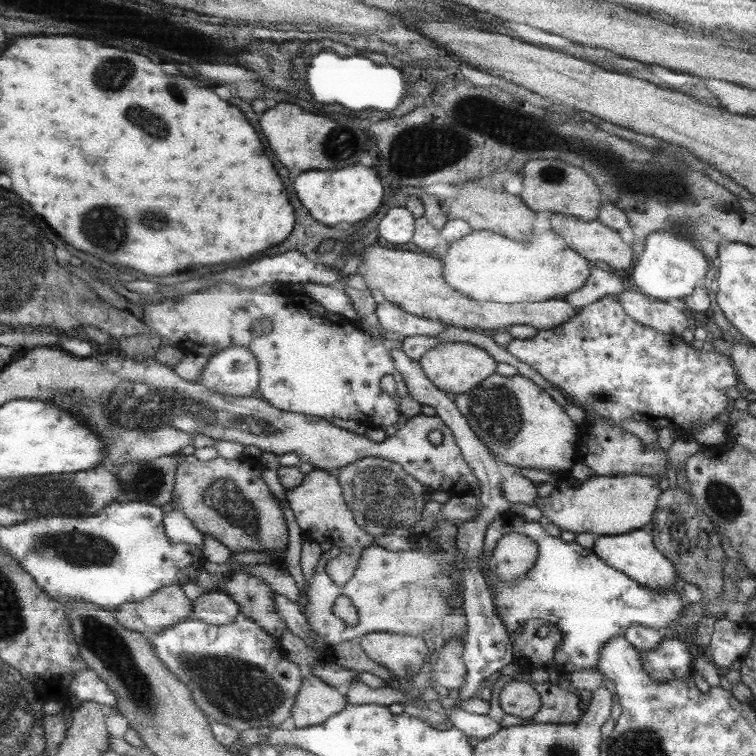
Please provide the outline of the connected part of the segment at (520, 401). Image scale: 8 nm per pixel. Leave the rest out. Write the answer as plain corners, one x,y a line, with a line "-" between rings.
494,374
471,391
457,394
454,403
476,436
484,442
484,446
487,446
489,452
499,457
504,464
516,466
517,469
536,468
545,472
554,472
554,470
568,472
572,468
578,448
578,428
564,414
562,406
550,398
550,394
546,394
527,377
520,374
511,377

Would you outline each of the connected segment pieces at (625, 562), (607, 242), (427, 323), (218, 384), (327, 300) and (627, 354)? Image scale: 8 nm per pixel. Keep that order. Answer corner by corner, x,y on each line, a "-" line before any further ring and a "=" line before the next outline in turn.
642,528
616,536
599,536
594,542
593,551
602,559
602,562
622,571
626,578
640,582
642,586
658,594
668,594
676,590
674,587
678,580
676,565
656,549
649,529
=
551,213
551,219
551,229
559,233
580,256
587,257
591,264
599,264
613,271
630,272
630,266
633,266
634,252
626,242
622,242
616,229
608,228
608,225
599,220
582,221
578,217
563,213
=
383,301
377,304
376,314
384,330
397,332
402,336
432,336
438,338
448,323
430,320
428,317
414,316
407,310
400,308
399,304
392,301
=
233,346
210,357
200,384
224,396
253,396
259,391
259,359
248,347
=
312,282
304,283
303,294
312,297
318,304
324,305
330,312
337,312
342,316
347,316
350,320
360,320
360,315
356,313
350,297
342,287
321,286
=
606,295
600,300
582,307
578,314
558,328
538,331
531,339
514,339
506,344
506,350
522,362
529,364
569,401
586,413
611,423
622,420
647,422
655,430
670,428
678,436
691,435
692,429
703,428
707,420
718,418
732,398
724,394
724,388
740,386
738,370
728,355
720,352
706,354
684,348
684,342
674,336
674,348
670,350
670,334
656,332
649,325
640,324
626,312
616,295

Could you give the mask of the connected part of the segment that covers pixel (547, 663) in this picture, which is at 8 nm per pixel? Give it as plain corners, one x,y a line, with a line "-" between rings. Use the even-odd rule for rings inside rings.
531,619
528,623
517,629
516,633
508,633
512,654
510,663
517,666
521,672
532,671
537,668
547,670
556,667
554,656
563,641
560,633
546,620
-
542,626
550,629
550,634
544,639
537,636
538,629

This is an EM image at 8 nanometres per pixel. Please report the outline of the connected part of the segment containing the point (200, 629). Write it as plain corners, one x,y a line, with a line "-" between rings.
240,613
235,622
226,625
210,625
188,618
159,634
146,634
146,638
154,646
158,658
191,690
196,704
208,714
210,720
227,724
241,733
248,728
281,725
291,716
305,674
298,665
285,658
279,638
272,637
251,617

